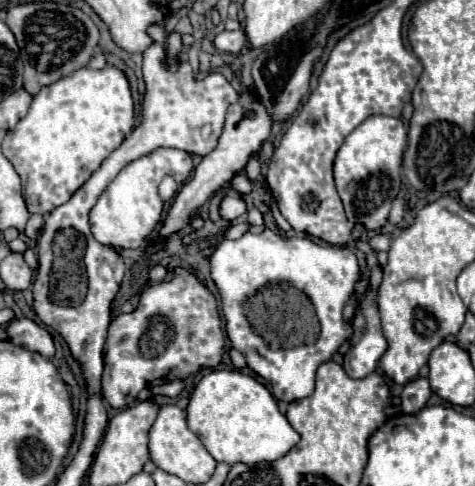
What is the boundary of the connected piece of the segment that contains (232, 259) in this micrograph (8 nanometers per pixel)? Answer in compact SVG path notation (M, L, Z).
M272 230L262 234L246 232L238 240L222 240L210 258L212 280L218 286L226 332L232 346L246 356L248 368L272 386L278 400L292 402L314 392L314 376L322 362L328 362L342 342L352 334L352 322L344 320L344 306L360 280L360 264L352 250L330 244L316 244L310 238L282 238Z

